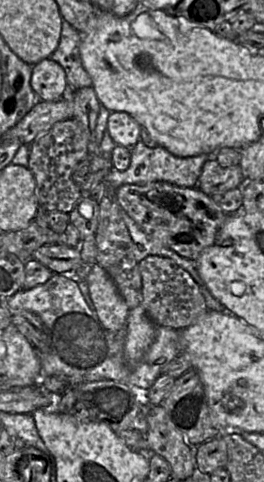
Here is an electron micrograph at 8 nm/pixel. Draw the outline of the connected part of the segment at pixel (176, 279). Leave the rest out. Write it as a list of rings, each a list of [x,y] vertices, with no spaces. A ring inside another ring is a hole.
[[[149,255],[139,262],[139,270],[142,278],[142,306],[156,327],[182,330],[209,311],[198,284],[190,273],[173,260]]]

